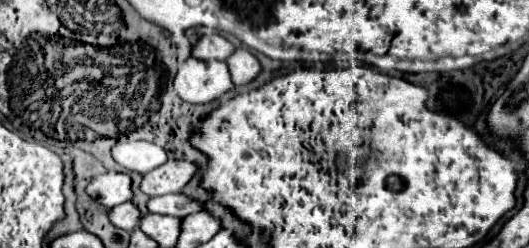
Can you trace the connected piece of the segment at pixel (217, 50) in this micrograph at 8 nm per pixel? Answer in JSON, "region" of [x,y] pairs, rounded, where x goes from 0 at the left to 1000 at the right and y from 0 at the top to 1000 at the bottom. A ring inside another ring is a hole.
{"region":[[[384,141],[361,198],[361,222],[369,238],[380,246],[395,246],[395,238],[414,238],[425,246],[425,230],[433,230],[440,214],[440,181],[418,149],[418,141]]]}

